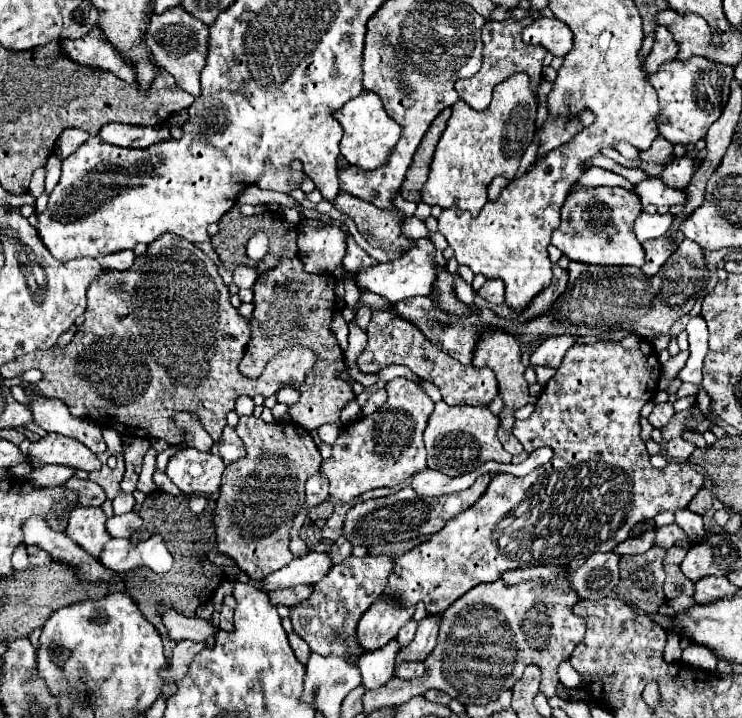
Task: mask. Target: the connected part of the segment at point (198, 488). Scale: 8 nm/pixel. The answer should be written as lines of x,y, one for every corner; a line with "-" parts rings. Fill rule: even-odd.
185,447
169,459
165,473
183,493
211,495
219,491
223,469
221,457

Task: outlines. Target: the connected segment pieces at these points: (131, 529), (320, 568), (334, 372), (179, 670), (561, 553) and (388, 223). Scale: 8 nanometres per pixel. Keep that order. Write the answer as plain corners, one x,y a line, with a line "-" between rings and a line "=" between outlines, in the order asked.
125,513
125,515
113,515
111,519
107,519
107,531
111,537
121,537
121,539
129,539
139,527
141,527
141,517
137,513
=
311,551
309,555
305,555
301,559
293,559
289,565
285,565
283,569
271,573
269,577
261,579
261,581
253,581
245,573
239,573
235,579
239,579
241,583
257,585
259,589
271,593
275,589
293,587
293,585
299,585
299,583
317,583
319,579
323,579
329,573
331,567
333,565
331,565
331,559
329,559
327,553
=
263,273
257,283
253,285
253,319
251,319
251,341
245,349
245,355
239,363
239,371
245,377
261,375
267,361
287,345
307,345
313,349
321,359
317,360
312,372
300,386
292,386
300,391
301,397
297,403
289,405
289,413
295,425
303,425
307,431
315,431
325,423
339,423
341,409
355,399
351,385
339,377
345,371
343,351
329,331
329,323
335,311
335,291
333,291
333,277
321,277
321,291
313,291
307,285
299,287
279,287
271,285
267,273
=
179,641
179,645
175,645
167,669
161,671
161,677
167,685
167,691
161,693
165,699
171,697
171,693
175,693
175,679
185,677
191,659
203,649
205,649
205,643
195,643
195,641
=
629,335
623,341
573,345
567,351
563,365
557,369
557,375
539,395
535,413
513,425
513,435
523,447
551,447
553,459
525,477
507,473
495,475
475,505
449,519
441,531
429,537
429,541
395,557
383,597
389,597
403,607
413,607
423,601
427,613
443,613
447,605
463,597
469,589
499,579
499,573
505,573
507,569
527,565
569,565
577,559
587,559
593,553
607,553
619,545
619,541
625,541
639,521
653,519
661,511
675,513
687,509
689,501
703,487
703,475
689,463
677,461
669,463
665,469
653,469
639,435
639,413
641,407
655,397
659,375
661,365
657,353
653,345
639,335
=
339,191
333,207
353,217
359,233
379,249
405,253
415,243
405,233
401,233
401,223
405,215
399,209
379,209
363,199
347,195
345,191

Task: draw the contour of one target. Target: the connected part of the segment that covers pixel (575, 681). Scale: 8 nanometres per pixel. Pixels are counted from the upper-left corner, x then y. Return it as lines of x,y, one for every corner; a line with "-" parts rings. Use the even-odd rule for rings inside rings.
569,661
559,663
557,673
559,673
559,683
561,683
563,687
567,687
567,689
579,687
579,673
575,673
575,669
571,667
571,663
569,663

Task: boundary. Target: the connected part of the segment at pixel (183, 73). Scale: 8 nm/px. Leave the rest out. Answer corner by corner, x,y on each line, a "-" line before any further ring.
183,7
169,9
167,13
153,13
151,15
151,27
147,31
147,47
151,49
153,57
159,61
159,65
169,71
177,85
185,91
189,91
193,97
201,95
199,87
199,75
205,67
207,59
207,47
209,47
209,27
189,15

